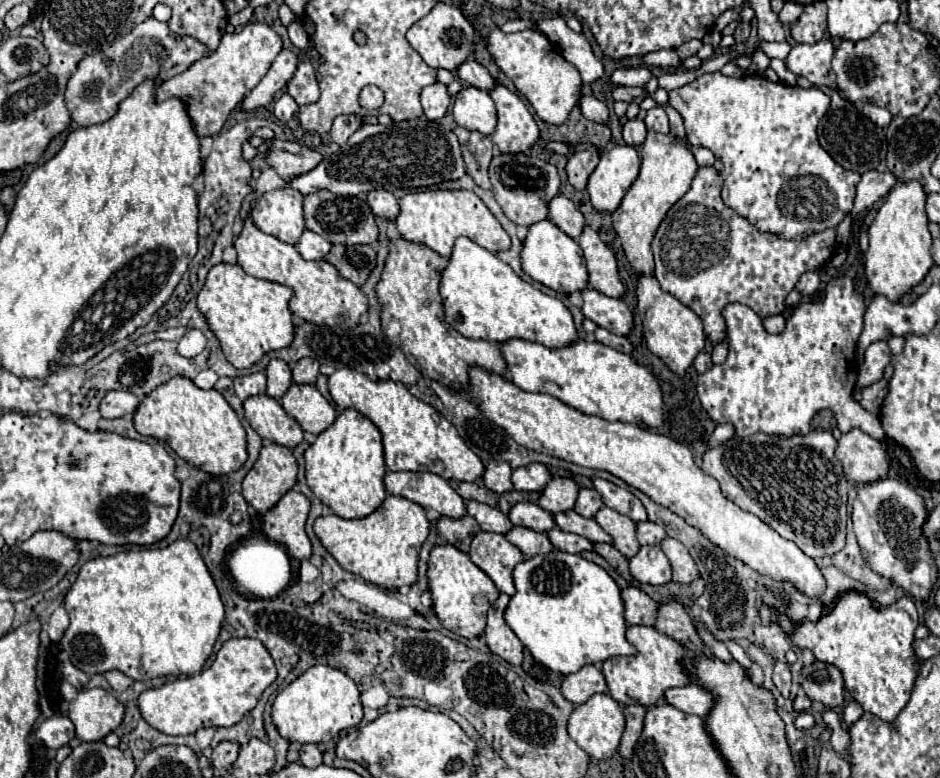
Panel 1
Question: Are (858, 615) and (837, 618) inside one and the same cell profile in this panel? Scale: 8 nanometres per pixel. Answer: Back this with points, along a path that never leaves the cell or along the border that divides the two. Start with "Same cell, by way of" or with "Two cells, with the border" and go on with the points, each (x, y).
Same cell, by way of (848, 613)

